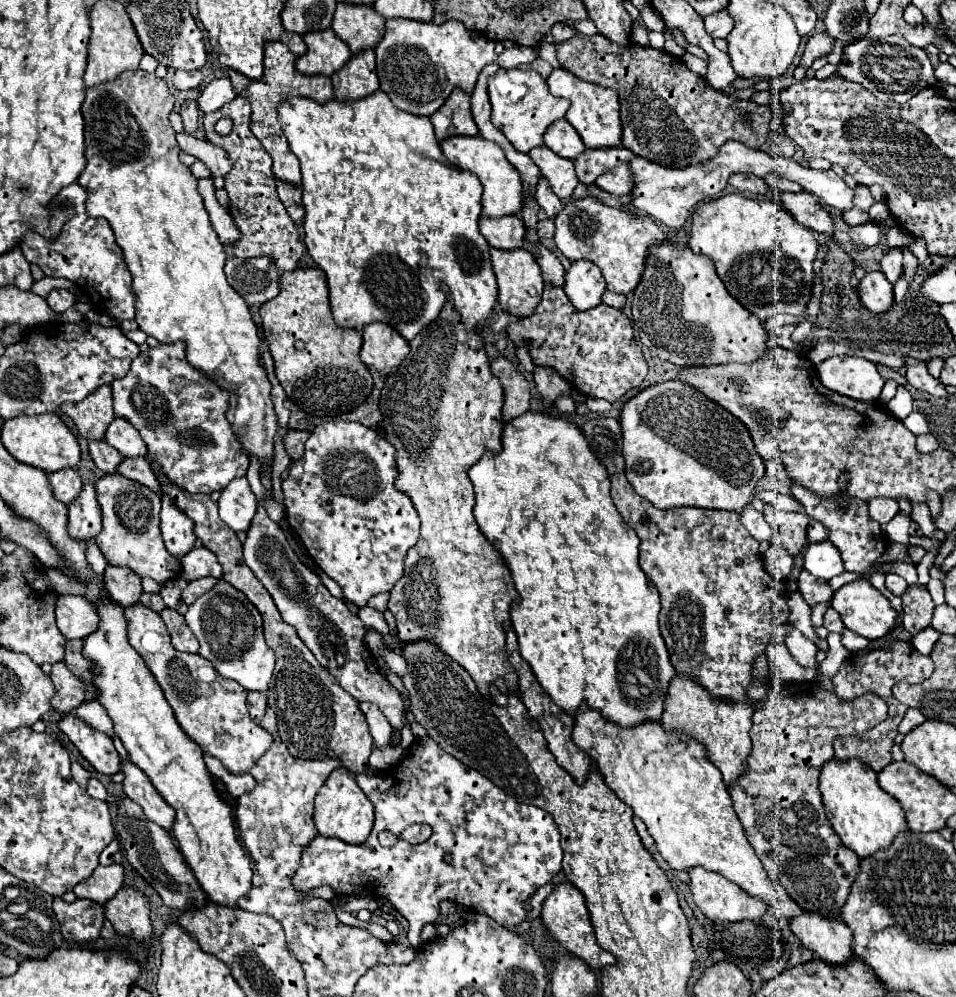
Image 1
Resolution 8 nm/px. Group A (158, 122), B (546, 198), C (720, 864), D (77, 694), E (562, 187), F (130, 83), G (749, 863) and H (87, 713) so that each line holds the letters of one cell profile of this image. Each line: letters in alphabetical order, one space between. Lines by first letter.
A F
B
C G
D
E
H

